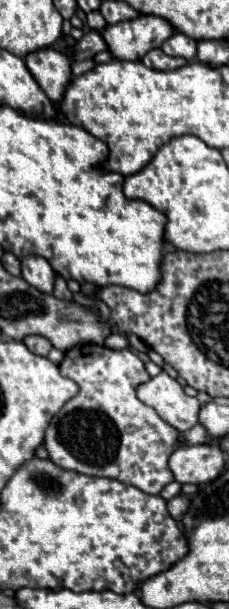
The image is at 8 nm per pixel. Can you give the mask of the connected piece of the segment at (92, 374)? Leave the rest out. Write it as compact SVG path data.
M96 343L72 347L66 351L60 363L60 373L76 381L80 393L64 403L64 407L50 419L50 425L46 429L44 447L48 451L48 457L56 465L84 475L110 477L124 485L134 485L140 491L152 495L158 495L166 483L174 481L174 475L168 469L168 457L176 449L178 431L170 427L166 421L162 421L152 407L144 405L136 397L136 385L148 381L150 375L146 373L144 363L134 353L130 353L130 349L114 351L108 349L106 345L96 345Z

